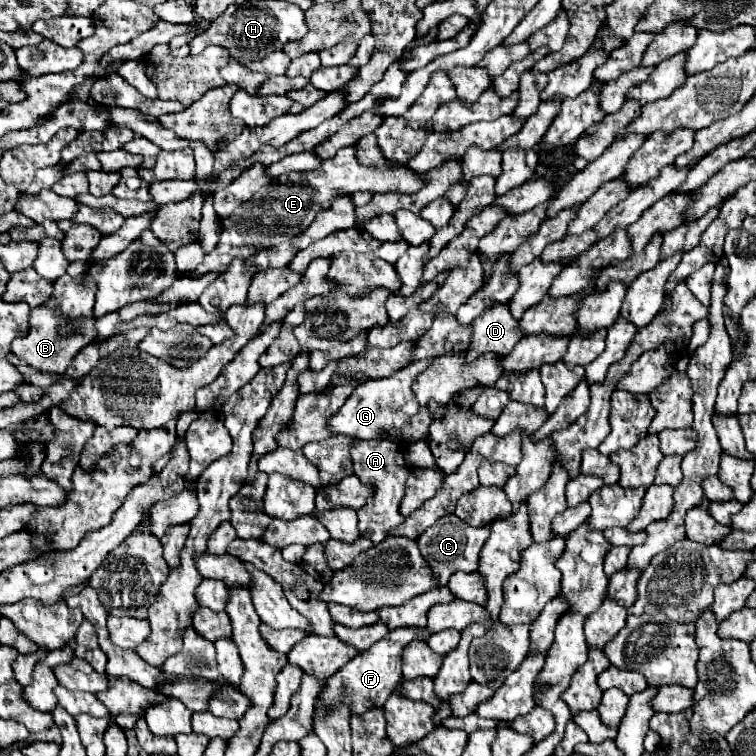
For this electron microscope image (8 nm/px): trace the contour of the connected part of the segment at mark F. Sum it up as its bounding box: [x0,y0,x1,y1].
[318,627,430,715]

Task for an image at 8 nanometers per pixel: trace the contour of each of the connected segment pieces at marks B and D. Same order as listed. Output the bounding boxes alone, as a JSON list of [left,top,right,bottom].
[[12,307,98,375],[466,305,522,361]]

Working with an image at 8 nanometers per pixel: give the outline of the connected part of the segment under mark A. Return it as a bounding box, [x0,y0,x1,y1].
[352,441,408,545]

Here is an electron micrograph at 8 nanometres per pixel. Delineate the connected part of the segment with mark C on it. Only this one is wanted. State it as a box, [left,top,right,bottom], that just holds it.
[418,515,490,587]

